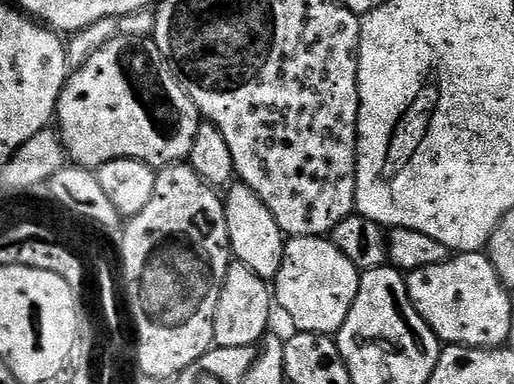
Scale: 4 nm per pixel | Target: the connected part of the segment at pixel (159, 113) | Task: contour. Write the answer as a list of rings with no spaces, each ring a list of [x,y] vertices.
[[[117,34],[98,46],[98,50],[90,53],[83,64],[69,75],[56,103],[54,120],[64,142],[67,159],[81,168],[95,170],[111,160],[141,160],[159,170],[169,164],[187,161],[202,117],[171,66],[164,61],[155,39]]]

